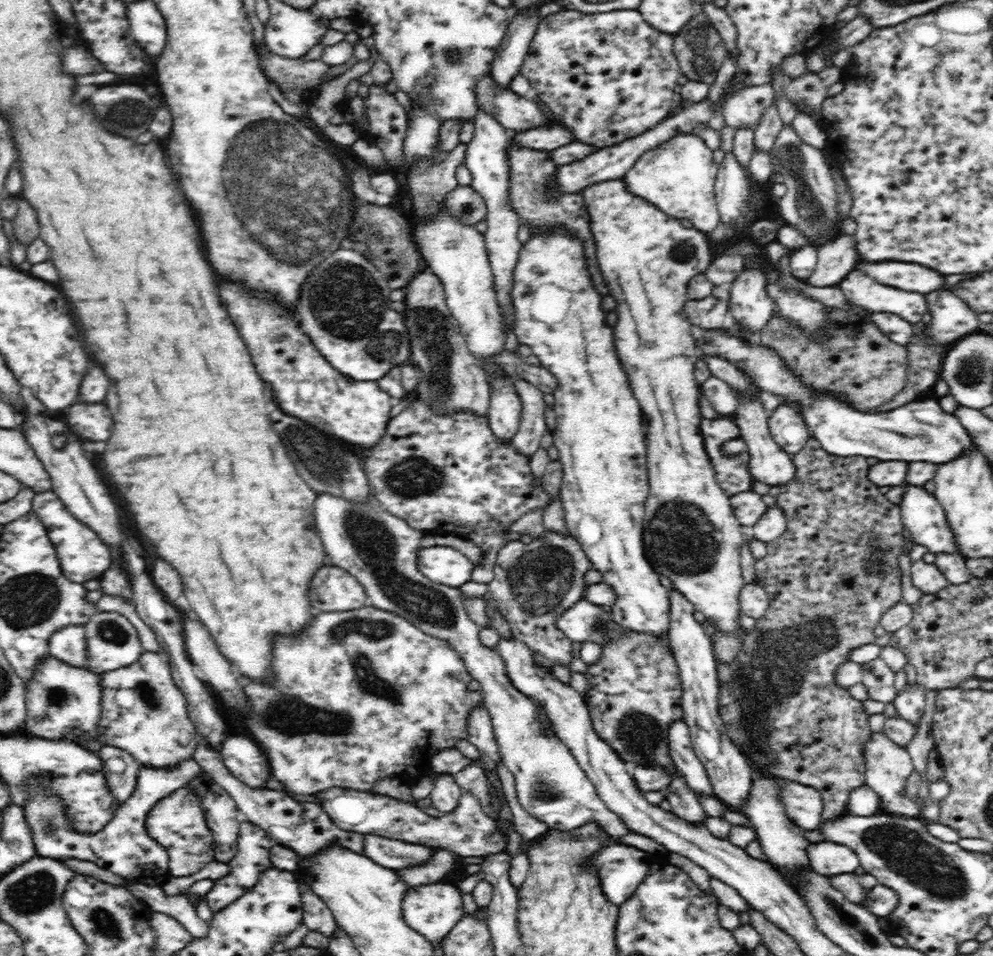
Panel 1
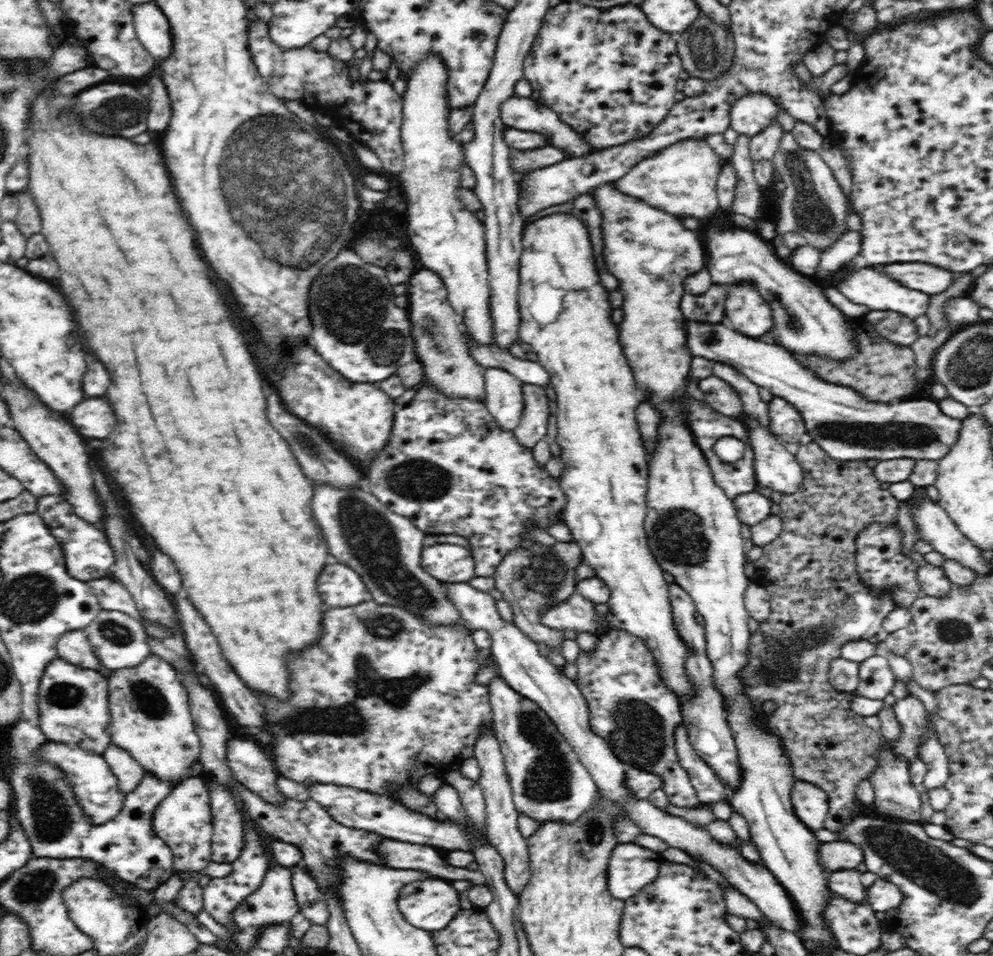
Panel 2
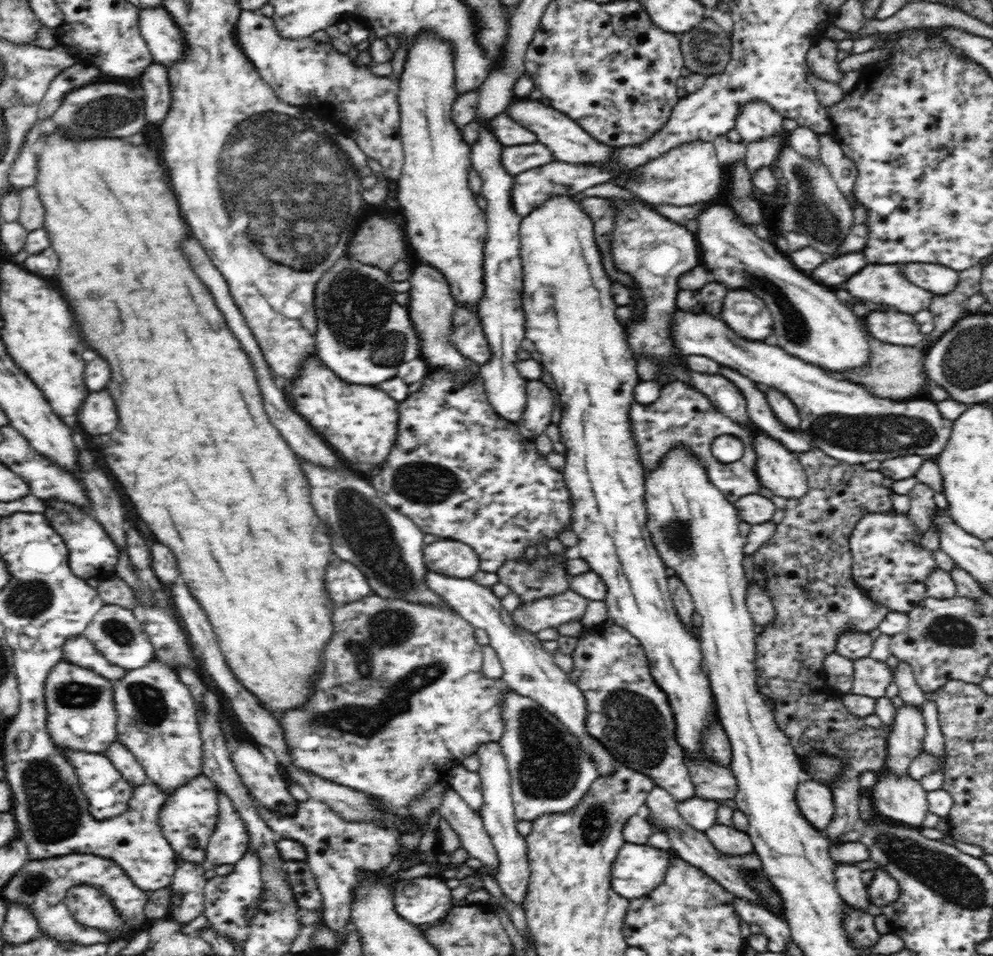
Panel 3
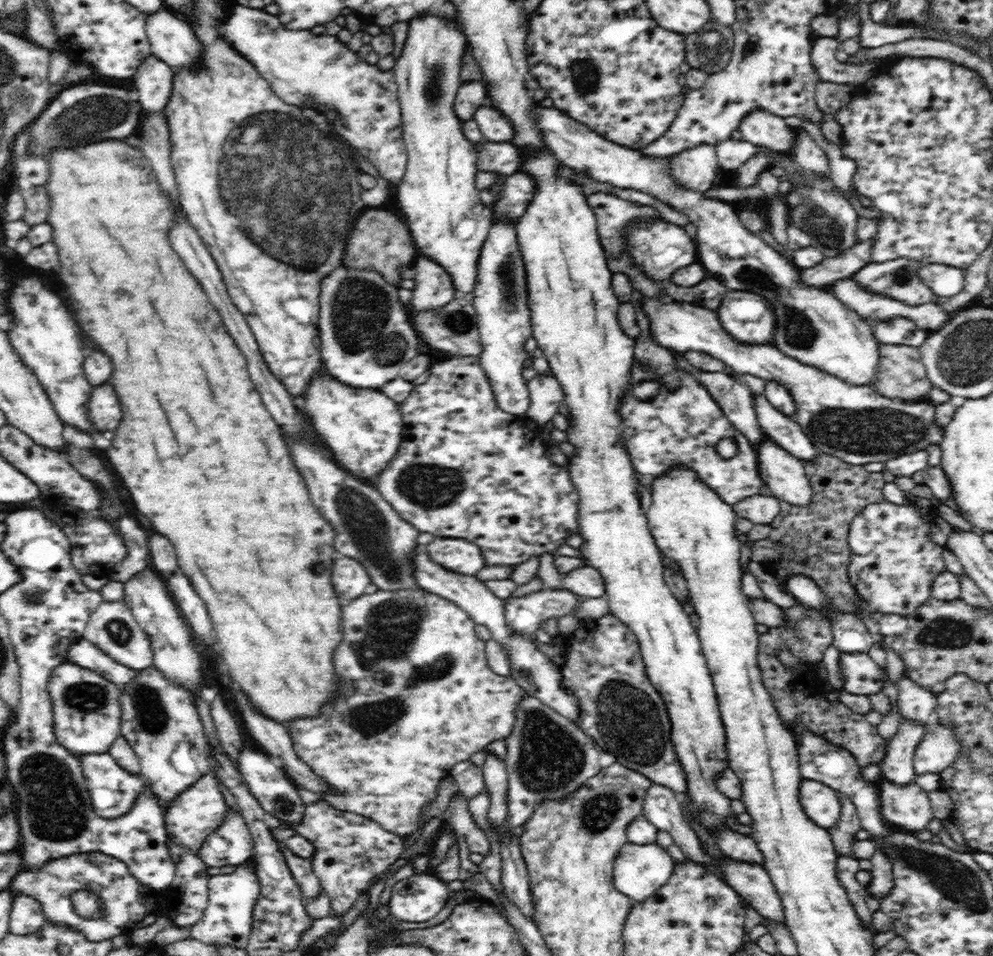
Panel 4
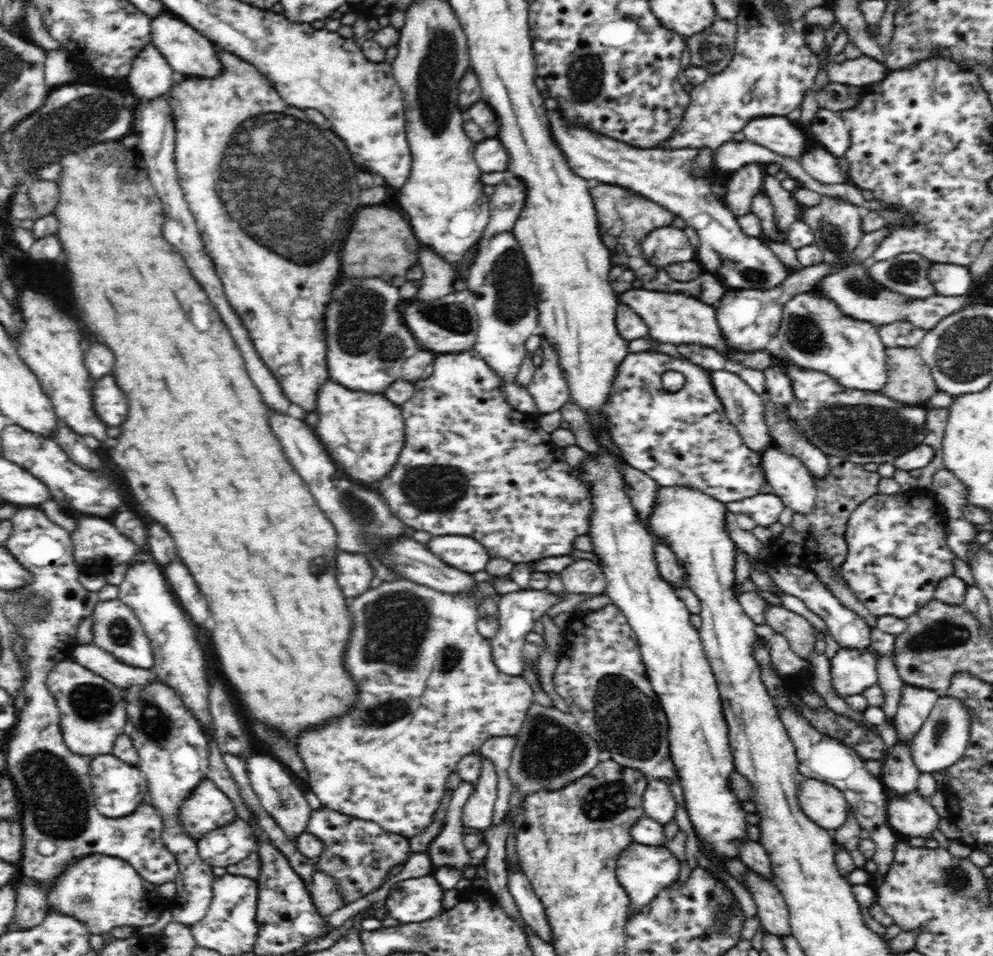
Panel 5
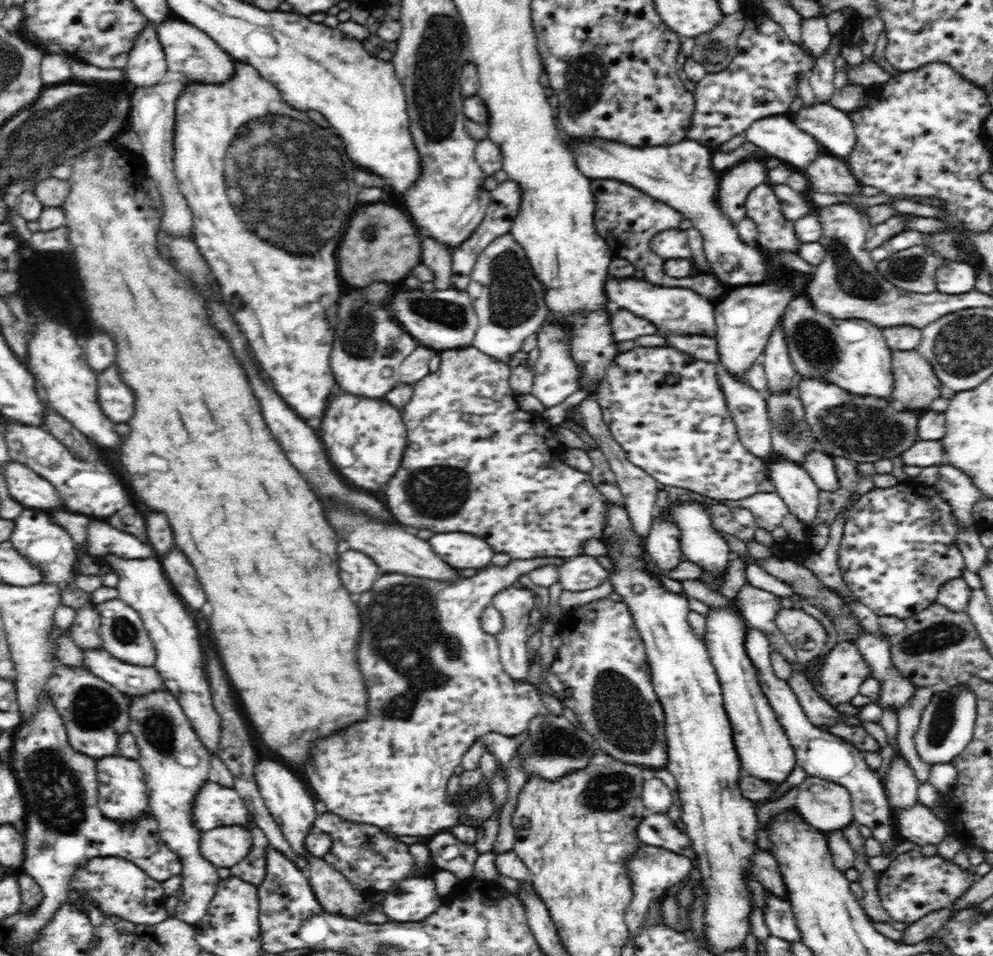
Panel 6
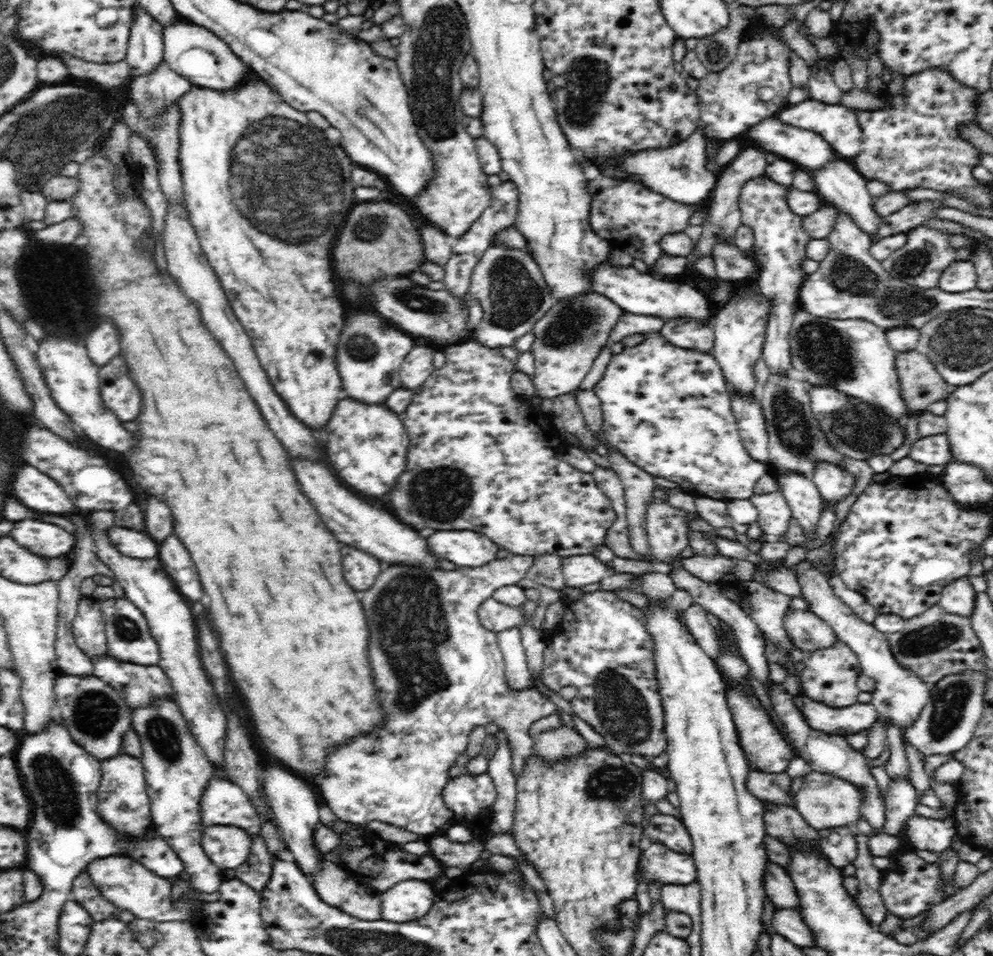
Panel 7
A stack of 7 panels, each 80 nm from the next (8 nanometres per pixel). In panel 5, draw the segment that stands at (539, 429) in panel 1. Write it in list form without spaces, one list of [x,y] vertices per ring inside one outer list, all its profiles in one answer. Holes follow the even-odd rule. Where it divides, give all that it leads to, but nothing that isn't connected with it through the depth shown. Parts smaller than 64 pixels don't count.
[[[545,338],[540,348],[544,351],[544,362],[536,368],[527,389],[536,403],[537,412],[534,413],[544,416],[562,408],[571,396],[569,383],[556,357],[556,349]]]

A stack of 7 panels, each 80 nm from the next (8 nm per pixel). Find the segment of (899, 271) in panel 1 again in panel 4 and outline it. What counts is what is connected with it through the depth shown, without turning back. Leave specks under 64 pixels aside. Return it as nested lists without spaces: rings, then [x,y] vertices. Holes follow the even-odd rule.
[[[927,264],[918,269],[918,277],[936,296],[956,296],[964,290],[964,269],[945,265]]]

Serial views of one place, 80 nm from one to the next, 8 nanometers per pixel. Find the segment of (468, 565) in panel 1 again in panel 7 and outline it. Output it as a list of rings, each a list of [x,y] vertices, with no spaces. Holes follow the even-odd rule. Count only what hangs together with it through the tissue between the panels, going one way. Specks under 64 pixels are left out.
[[[474,530],[434,532],[428,538],[428,546],[439,558],[472,568],[492,562],[500,549],[485,534]]]

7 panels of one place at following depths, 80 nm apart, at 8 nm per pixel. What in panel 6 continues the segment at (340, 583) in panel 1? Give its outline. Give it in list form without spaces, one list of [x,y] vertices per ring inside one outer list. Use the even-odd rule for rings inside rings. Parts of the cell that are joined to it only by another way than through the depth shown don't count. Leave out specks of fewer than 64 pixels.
[[[350,549],[340,554],[340,578],[350,594],[370,590],[381,572],[376,561],[363,552]]]

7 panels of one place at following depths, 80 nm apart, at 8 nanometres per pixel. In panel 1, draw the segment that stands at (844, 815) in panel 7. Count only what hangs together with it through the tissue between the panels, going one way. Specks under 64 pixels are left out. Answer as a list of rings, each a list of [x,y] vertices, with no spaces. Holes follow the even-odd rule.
[[[783,780],[779,782],[781,803],[786,816],[802,830],[817,830],[822,824],[823,802],[821,794],[812,786]]]

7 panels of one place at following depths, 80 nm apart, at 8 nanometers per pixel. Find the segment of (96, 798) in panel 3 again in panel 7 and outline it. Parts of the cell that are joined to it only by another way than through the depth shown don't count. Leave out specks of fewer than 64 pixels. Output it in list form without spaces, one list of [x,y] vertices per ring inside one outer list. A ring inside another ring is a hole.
[[[122,754],[101,762],[101,783],[97,788],[100,818],[127,838],[144,838],[152,830],[150,797],[146,792],[144,768],[140,759]]]

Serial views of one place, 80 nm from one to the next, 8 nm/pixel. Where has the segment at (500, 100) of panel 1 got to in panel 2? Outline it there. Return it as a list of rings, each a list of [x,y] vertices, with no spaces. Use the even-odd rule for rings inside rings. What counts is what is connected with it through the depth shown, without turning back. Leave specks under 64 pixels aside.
[[[516,95],[507,98],[500,107],[502,122],[510,128],[524,131],[536,131],[548,137],[550,144],[564,150],[570,158],[583,157],[598,151],[579,134],[558,118],[551,108],[530,97]]]

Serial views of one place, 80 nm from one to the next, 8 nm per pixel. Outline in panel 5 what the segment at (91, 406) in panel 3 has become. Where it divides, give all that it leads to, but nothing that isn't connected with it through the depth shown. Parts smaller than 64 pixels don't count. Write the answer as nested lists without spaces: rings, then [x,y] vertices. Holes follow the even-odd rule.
[[[110,374],[95,382],[93,403],[97,417],[106,426],[120,426],[128,416],[128,402]]]

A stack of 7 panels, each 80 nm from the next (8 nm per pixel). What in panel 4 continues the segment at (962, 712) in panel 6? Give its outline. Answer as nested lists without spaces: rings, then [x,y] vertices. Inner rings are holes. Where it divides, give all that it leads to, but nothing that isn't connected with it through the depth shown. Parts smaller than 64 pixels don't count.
[[[940,721],[925,726],[925,736],[914,752],[914,771],[916,775],[940,773],[958,760],[960,741],[956,739],[954,727],[946,727]]]

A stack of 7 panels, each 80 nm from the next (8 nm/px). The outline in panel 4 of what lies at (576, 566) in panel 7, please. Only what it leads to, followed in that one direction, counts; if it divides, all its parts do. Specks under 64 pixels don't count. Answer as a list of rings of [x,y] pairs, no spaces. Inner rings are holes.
[[[585,564],[572,572],[562,573],[561,580],[564,589],[577,594],[581,599],[605,596],[602,575],[591,565]]]

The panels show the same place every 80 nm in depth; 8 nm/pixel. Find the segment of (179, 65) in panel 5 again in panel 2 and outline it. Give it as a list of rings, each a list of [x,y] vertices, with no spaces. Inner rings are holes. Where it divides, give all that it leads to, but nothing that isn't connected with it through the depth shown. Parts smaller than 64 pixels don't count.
[[[148,1],[132,7],[134,28],[142,46],[158,61],[165,59],[172,50],[171,30],[168,19],[159,6]]]

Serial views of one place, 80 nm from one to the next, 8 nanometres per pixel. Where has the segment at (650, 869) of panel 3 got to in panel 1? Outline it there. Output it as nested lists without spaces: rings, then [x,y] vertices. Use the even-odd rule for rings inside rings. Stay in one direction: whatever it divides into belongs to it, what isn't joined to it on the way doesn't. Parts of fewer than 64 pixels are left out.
[[[614,843],[590,857],[589,864],[598,873],[605,897],[619,906],[634,894],[650,872],[652,856],[650,852]]]

